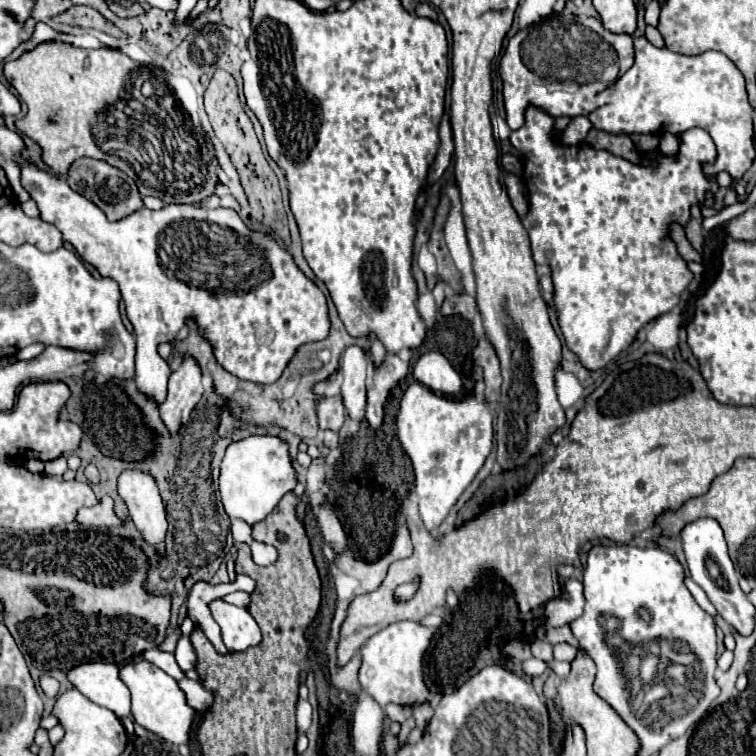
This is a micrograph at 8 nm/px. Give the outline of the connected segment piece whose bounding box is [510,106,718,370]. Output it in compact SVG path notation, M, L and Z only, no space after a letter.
M528 106L524 126L510 134L510 142L524 162L524 182L532 206L522 224L530 236L536 264L546 264L552 270L558 324L568 348L586 368L598 370L622 350L628 350L646 322L670 312L678 304L682 290L694 278L678 254L668 228L672 222L686 226L692 204L704 204L706 192L718 192L718 182L704 174L704 166L716 162L716 146L706 130L692 128L678 134L678 154L666 156L656 148L640 152L642 162L632 164L626 158L614 156L608 150L596 150L590 144L564 146L564 142L554 136L554 122L556 120L538 106Z

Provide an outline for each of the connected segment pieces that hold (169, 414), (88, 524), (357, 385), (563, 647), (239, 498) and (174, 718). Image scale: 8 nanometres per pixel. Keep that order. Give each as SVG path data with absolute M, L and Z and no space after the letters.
M194 356L182 360L180 368L170 374L166 400L160 404L162 420L166 422L172 434L190 418L190 412L198 404L204 394L202 386L202 370Z
M105 495L101 502L93 507L79 509L76 522L84 528L110 528L110 526L124 526L124 520L120 520L114 513L113 499Z
M348 346L340 360L342 368L342 400L346 412L354 420L364 418L366 406L366 376L368 376L368 354L360 346Z
M566 642L554 644L552 652L554 652L554 660L566 660L566 662L570 662L576 656L576 648L570 646L570 644L566 644Z
M250 436L232 442L220 464L220 498L230 518L242 518L248 524L262 520L274 510L278 500L294 490L296 472L288 444L278 436Z
M150 662L128 664L120 670L120 678L130 688L132 694L132 716L134 722L144 726L146 730L158 734L170 744L188 744L188 730L194 722L196 712L186 704L184 692L178 688L176 680L168 676L164 670Z

